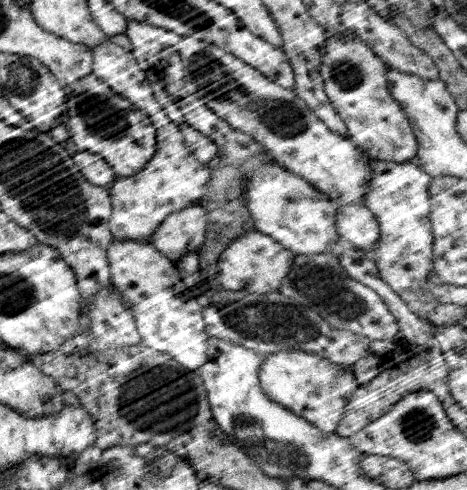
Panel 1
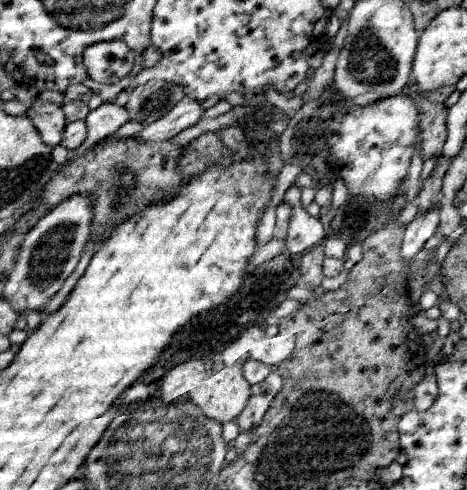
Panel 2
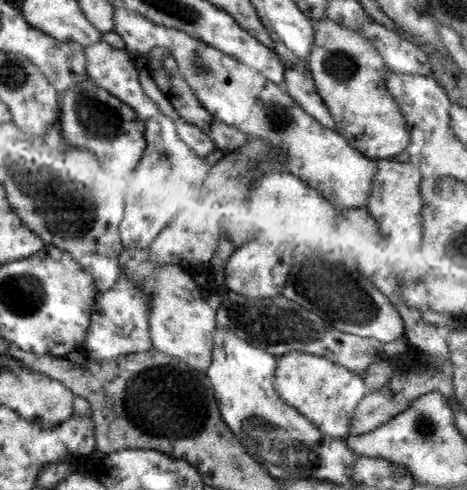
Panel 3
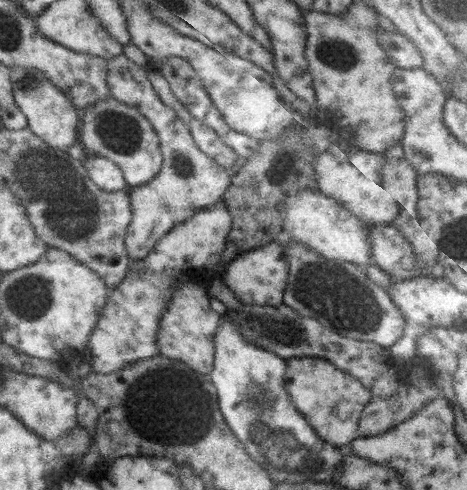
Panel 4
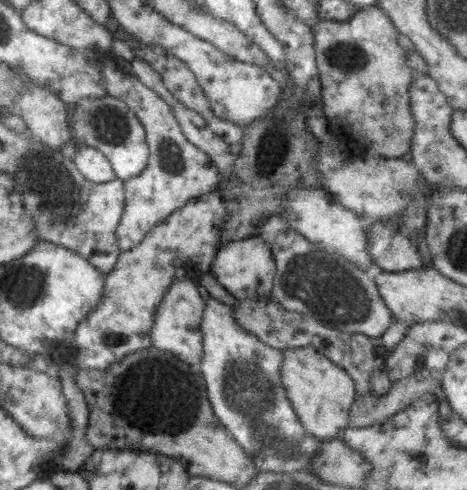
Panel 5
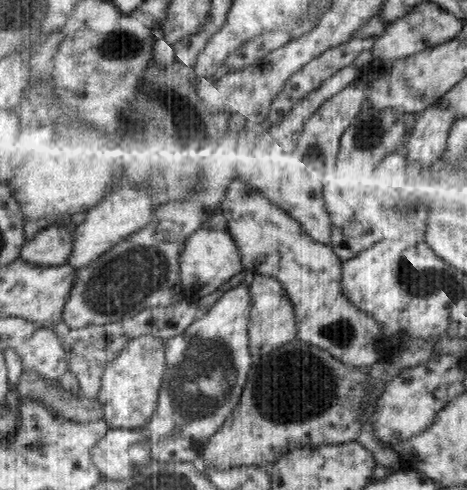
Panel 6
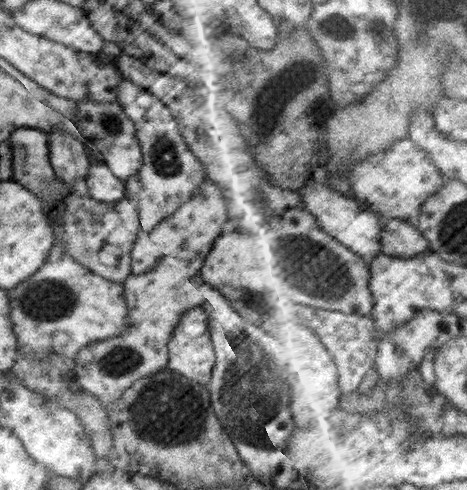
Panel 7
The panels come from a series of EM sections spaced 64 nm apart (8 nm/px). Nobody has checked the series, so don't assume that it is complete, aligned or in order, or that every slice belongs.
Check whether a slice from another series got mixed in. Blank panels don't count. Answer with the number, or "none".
2

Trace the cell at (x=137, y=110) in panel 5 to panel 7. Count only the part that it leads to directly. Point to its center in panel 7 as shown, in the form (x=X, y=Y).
(x=169, y=173)

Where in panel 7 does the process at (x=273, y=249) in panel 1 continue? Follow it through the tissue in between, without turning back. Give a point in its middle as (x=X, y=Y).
(x=235, y=267)

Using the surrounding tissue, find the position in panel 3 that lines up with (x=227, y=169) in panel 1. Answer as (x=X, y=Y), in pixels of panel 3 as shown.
(x=219, y=166)

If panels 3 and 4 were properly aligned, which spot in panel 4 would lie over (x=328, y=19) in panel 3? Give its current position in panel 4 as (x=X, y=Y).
(x=325, y=14)

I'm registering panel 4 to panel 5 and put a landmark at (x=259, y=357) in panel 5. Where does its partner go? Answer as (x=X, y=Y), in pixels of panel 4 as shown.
(x=270, y=365)

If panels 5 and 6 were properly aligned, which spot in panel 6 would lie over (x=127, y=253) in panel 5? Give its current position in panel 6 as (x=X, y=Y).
(x=323, y=245)

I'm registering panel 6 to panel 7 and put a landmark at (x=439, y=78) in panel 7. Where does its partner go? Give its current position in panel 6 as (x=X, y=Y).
(x=16, y=91)

